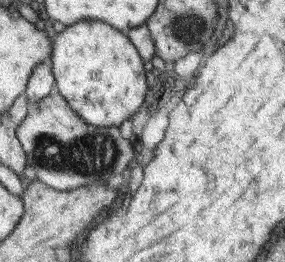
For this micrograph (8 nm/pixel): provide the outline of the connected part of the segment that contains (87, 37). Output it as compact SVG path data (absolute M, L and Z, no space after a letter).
M79 21L53 38L51 60L58 92L87 124L121 126L137 114L145 94L147 79L144 60L126 32L102 21Z

